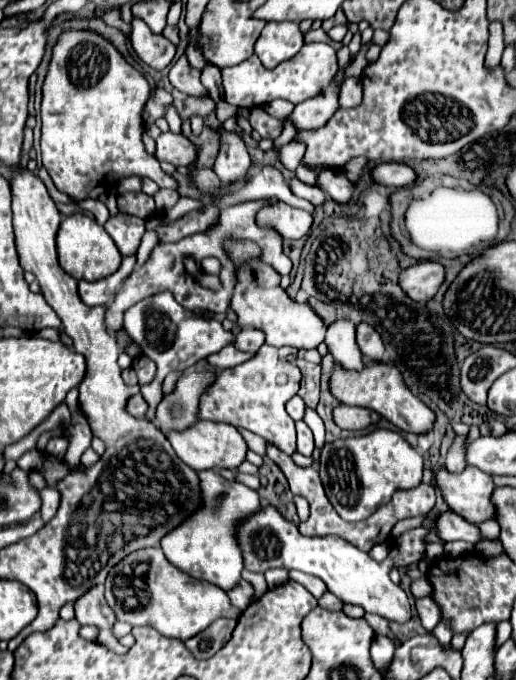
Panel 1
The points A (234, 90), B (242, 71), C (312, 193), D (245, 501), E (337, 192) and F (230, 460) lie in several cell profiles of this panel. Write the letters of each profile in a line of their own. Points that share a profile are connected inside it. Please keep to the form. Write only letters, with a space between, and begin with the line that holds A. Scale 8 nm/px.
A B
C
D
E
F

